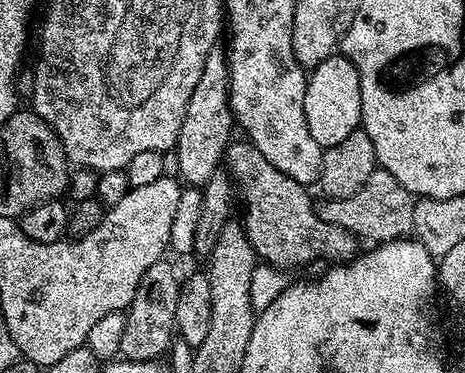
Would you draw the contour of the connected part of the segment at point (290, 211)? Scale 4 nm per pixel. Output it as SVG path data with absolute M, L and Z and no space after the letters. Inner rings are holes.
M247 139L230 140L225 148L224 168L230 177L236 192L245 200L245 234L251 247L257 252L259 263L251 275L251 307L260 311L271 307L275 299L287 287L287 280L275 266L281 269L293 269L296 265L309 265L312 261L325 263L344 263L358 256L358 238L343 227L332 225L317 213L315 201L309 198L310 190L295 183L291 175L283 175L279 167L271 167L267 159Z

